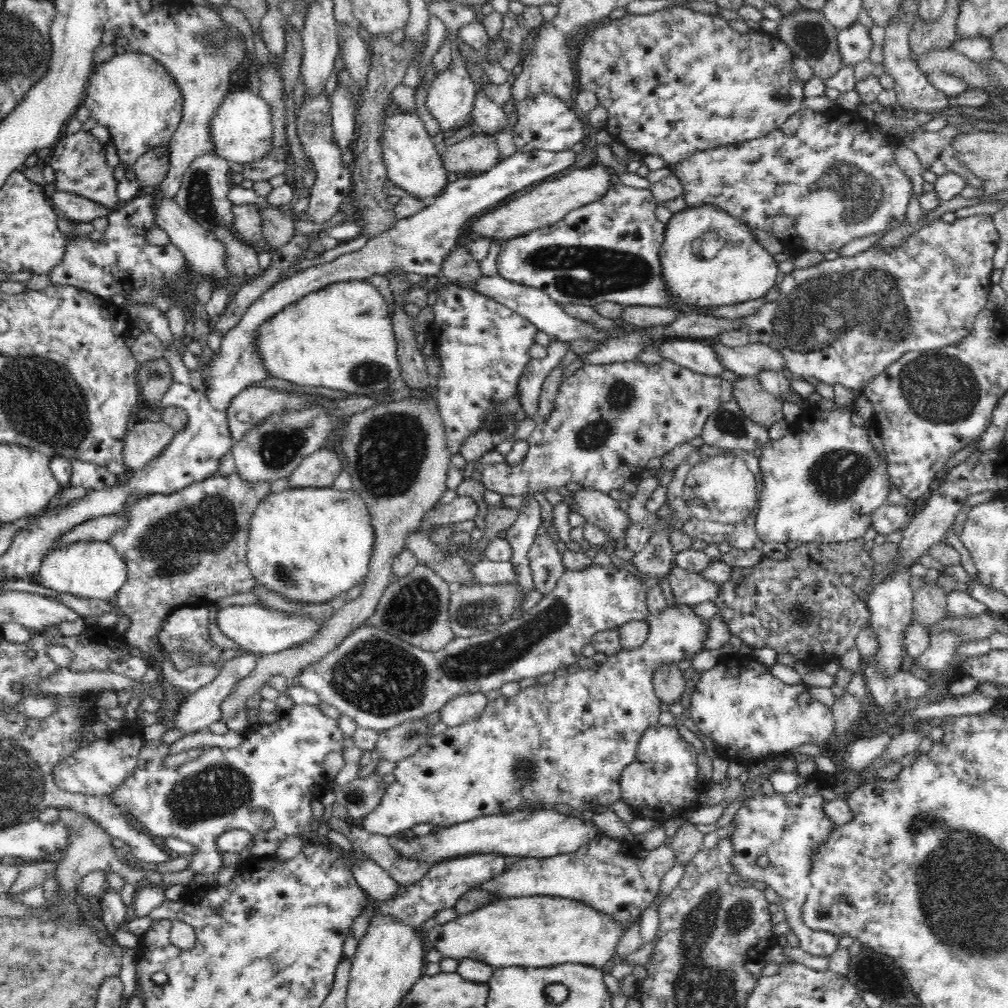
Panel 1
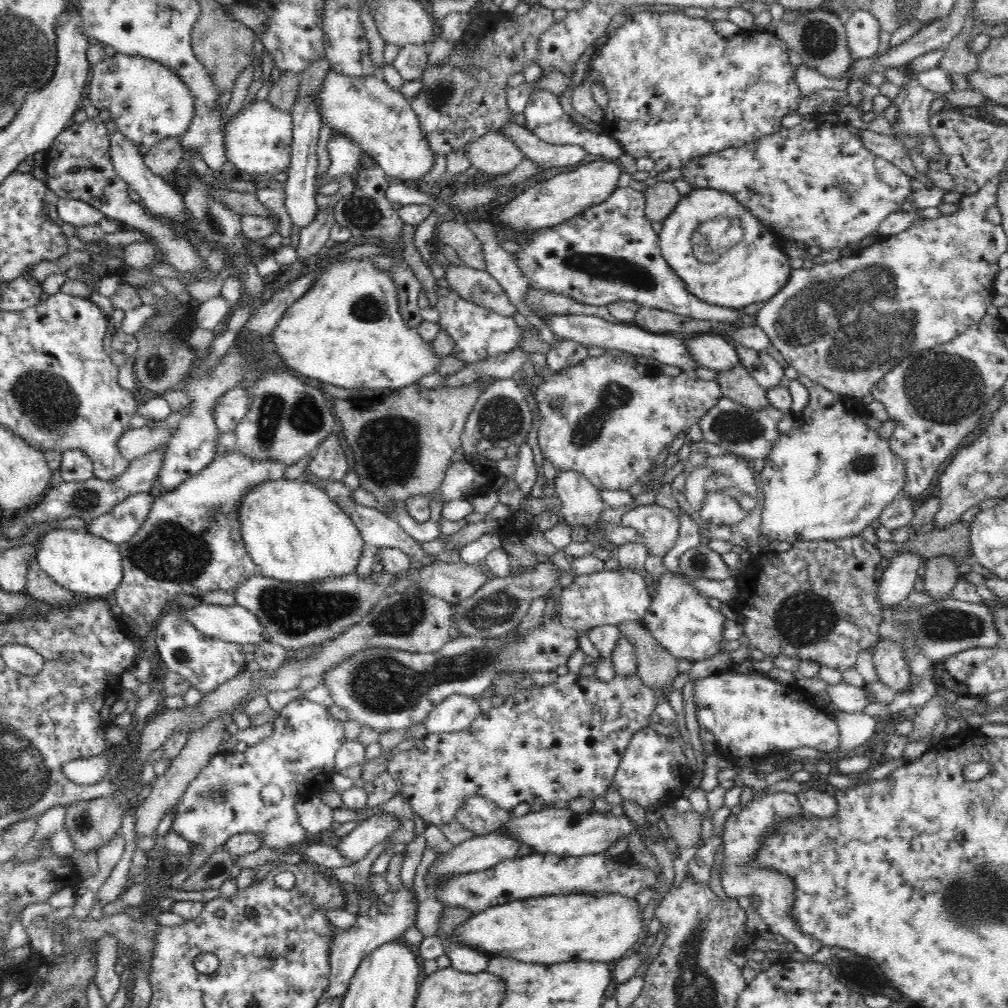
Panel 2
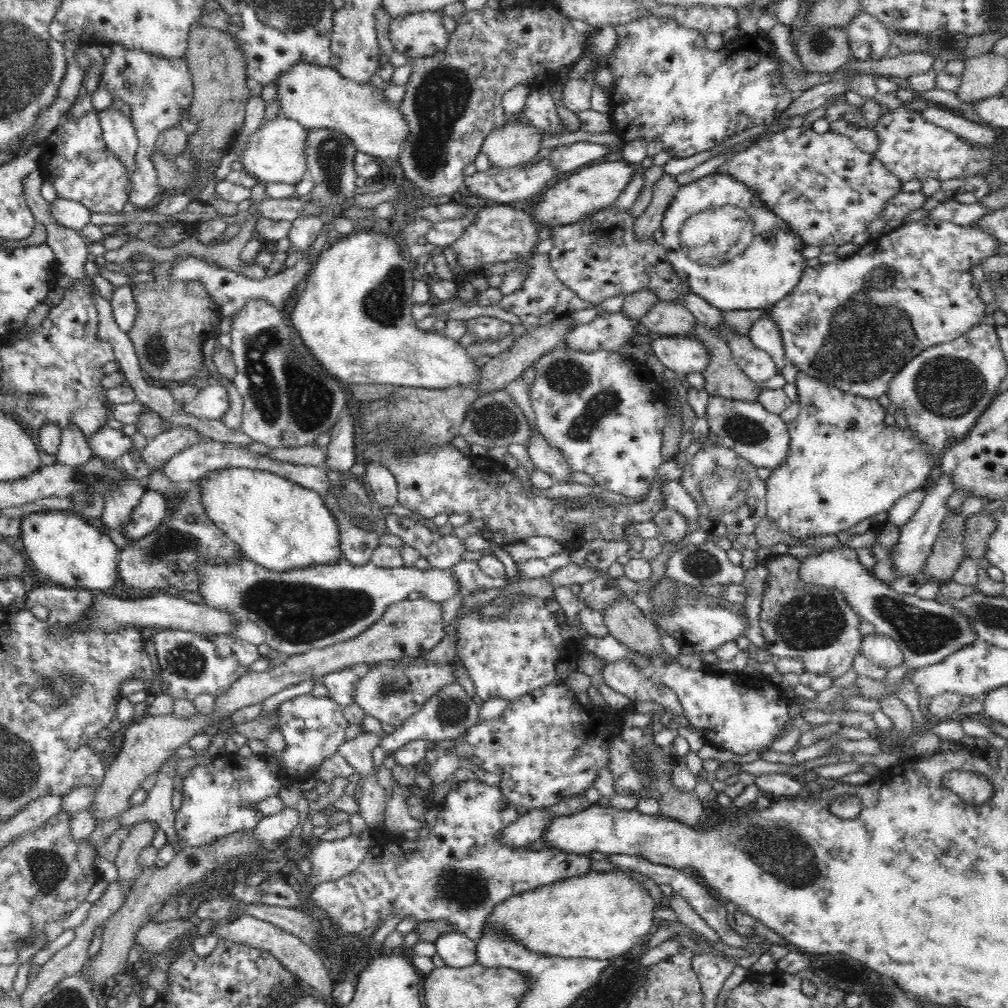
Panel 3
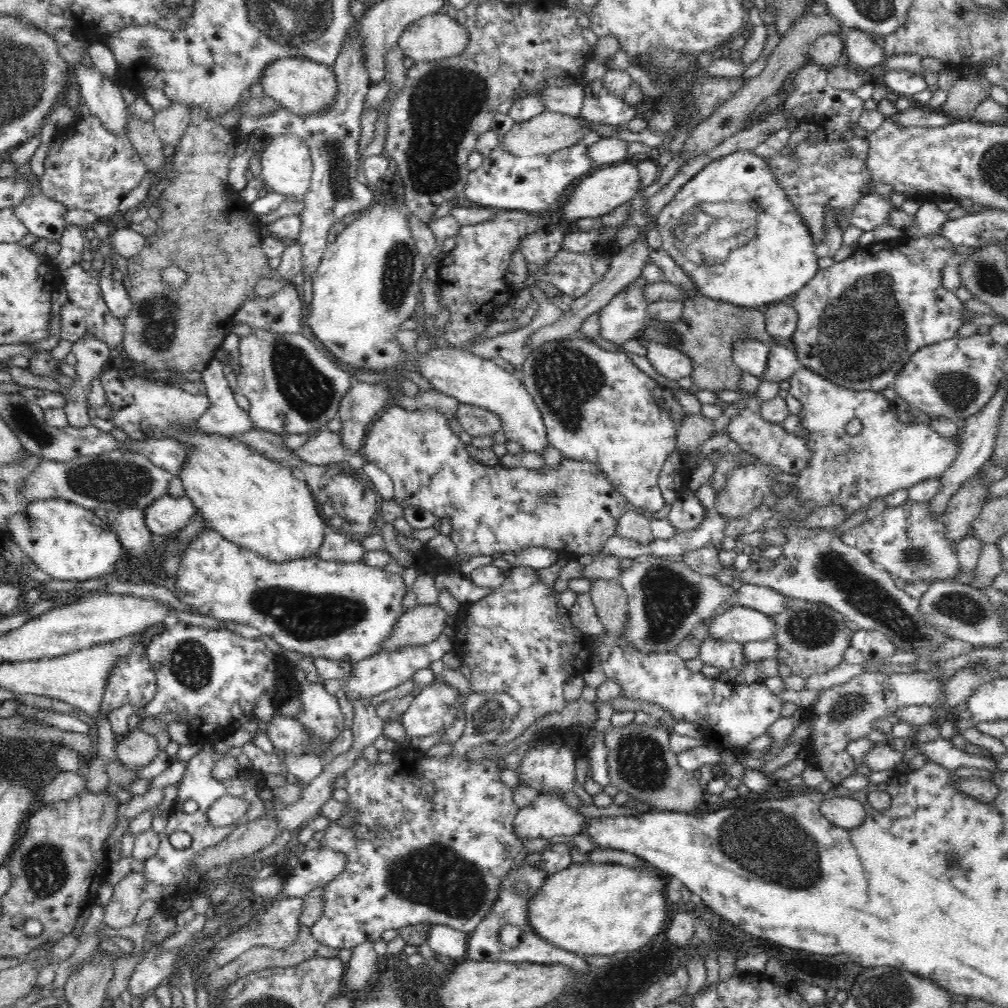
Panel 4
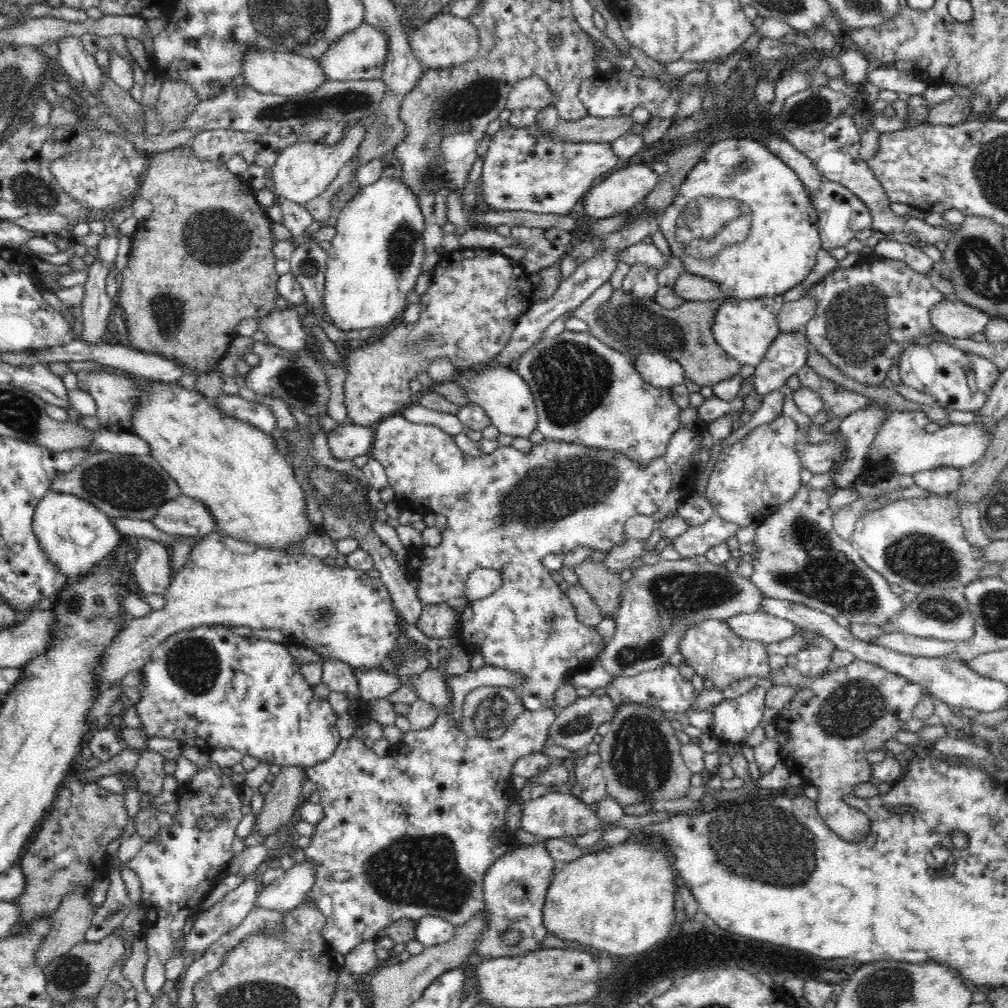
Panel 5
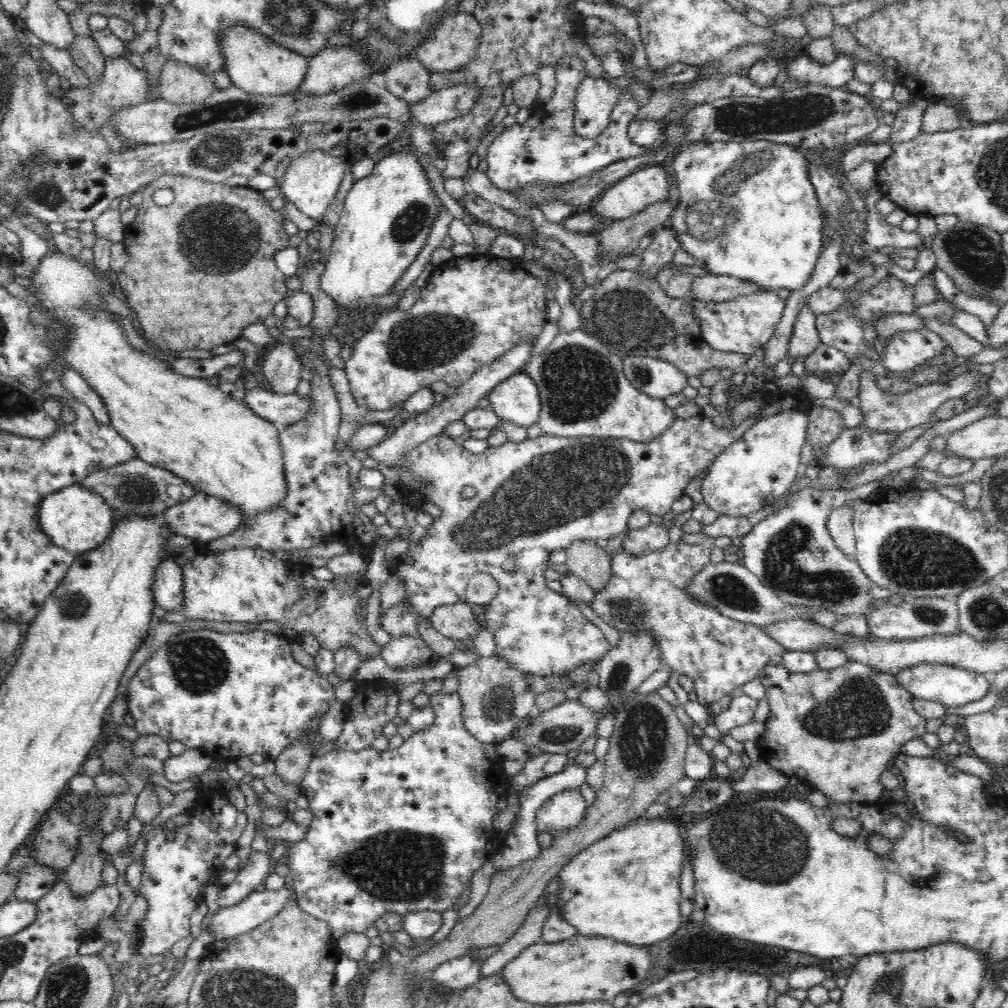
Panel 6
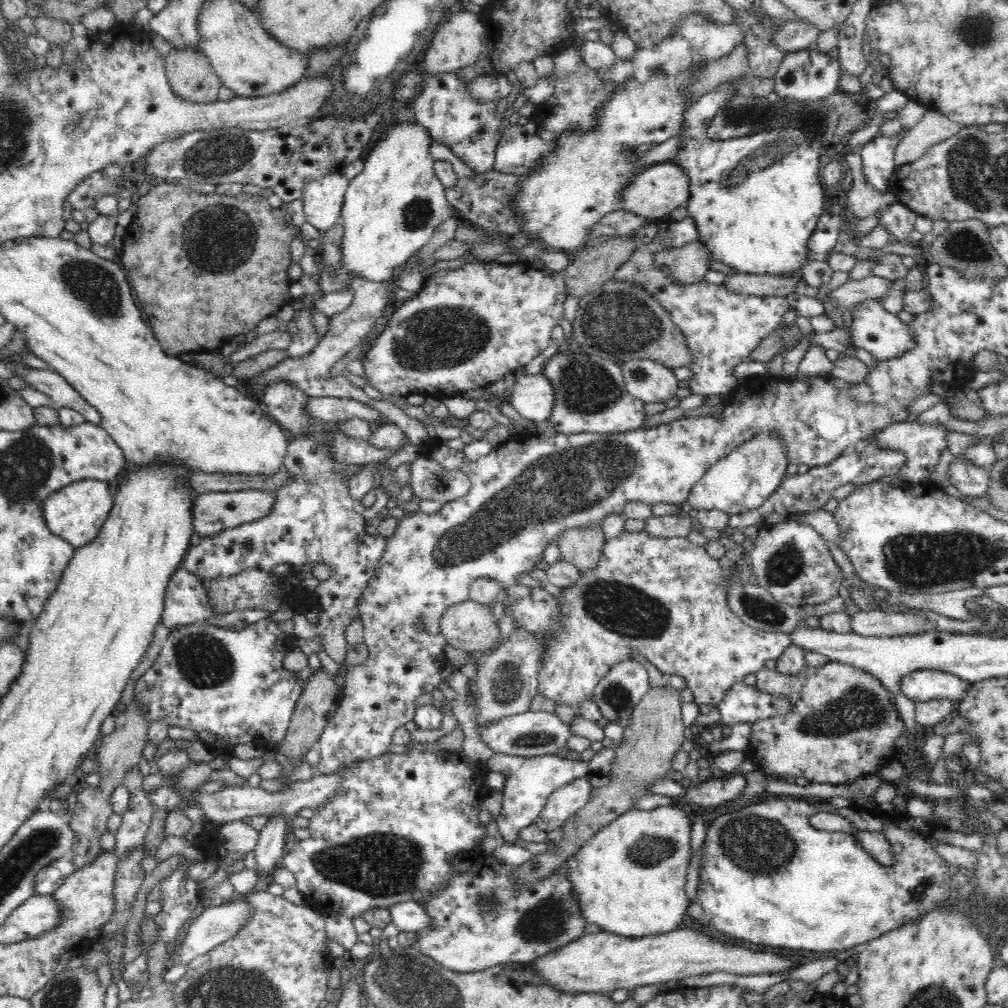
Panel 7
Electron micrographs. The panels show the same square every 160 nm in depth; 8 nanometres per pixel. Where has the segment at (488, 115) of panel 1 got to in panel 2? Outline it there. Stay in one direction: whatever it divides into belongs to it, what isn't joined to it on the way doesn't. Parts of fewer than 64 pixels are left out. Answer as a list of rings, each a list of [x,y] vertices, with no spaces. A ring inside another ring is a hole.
[[[508,122],[500,130],[508,135],[516,146],[524,153],[525,158],[533,160],[543,168],[566,168],[566,166],[578,166],[587,152],[584,147],[575,144],[554,145],[540,140],[526,127],[513,122]]]

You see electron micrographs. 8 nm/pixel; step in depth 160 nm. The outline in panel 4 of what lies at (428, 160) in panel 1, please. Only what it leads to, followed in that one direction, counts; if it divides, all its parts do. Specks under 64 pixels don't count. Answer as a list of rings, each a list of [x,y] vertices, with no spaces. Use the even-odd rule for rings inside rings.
[[[284,57],[272,61],[263,70],[260,83],[264,92],[278,101],[282,108],[296,115],[319,113],[331,107],[333,98],[338,94],[333,67],[300,57]]]

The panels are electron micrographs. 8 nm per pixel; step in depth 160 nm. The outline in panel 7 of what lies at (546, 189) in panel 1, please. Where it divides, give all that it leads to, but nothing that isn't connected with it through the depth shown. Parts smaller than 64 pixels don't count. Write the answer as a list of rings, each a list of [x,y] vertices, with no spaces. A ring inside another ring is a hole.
[[[658,163],[636,174],[632,182],[622,190],[620,208],[647,219],[671,215],[672,210],[690,200],[690,179],[676,163]]]

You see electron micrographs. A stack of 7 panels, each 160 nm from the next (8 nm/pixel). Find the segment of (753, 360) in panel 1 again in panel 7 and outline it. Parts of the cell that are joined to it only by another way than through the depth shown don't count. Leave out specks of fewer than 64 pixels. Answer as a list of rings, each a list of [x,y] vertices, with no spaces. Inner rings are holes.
[[[629,360],[621,364],[621,371],[628,392],[645,403],[665,402],[679,389],[672,369],[660,362]]]

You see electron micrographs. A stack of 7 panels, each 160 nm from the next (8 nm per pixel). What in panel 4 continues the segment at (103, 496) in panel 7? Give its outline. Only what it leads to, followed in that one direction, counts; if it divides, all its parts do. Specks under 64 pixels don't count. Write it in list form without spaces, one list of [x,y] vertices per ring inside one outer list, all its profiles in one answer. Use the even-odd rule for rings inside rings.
[[[62,498],[36,500],[28,504],[24,511],[6,518],[6,525],[10,527],[12,539],[34,561],[35,567],[50,575],[52,579],[83,581],[106,576],[114,572],[115,564],[121,558],[121,542],[110,528],[110,524],[100,519],[93,510]]]

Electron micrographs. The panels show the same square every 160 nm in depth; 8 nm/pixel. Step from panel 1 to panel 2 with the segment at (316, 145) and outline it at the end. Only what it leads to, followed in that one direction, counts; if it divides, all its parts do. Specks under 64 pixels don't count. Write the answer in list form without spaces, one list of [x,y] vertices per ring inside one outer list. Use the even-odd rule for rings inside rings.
[[[324,209],[316,211],[318,214],[316,214],[317,218],[314,223],[299,231],[299,245],[297,247],[299,266],[324,248],[324,243],[329,238],[330,229],[337,223],[335,215],[328,214]]]

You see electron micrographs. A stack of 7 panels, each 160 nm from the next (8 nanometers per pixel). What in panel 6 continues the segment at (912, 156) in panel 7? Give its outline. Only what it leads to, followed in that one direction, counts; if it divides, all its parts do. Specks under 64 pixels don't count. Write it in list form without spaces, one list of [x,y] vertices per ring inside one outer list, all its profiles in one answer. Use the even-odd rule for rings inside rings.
[[[944,101],[930,102],[926,105],[922,117],[921,132],[948,132],[960,128],[958,108],[948,105]]]

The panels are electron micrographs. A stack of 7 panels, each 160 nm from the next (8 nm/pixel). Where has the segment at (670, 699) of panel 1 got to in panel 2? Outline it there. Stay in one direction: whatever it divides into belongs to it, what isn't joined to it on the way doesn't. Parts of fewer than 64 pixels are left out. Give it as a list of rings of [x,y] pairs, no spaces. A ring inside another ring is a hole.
[[[627,620],[618,626],[621,638],[632,638],[637,656],[637,674],[649,688],[669,689],[667,686],[680,673],[678,657],[664,649],[652,638],[652,633],[641,620]]]

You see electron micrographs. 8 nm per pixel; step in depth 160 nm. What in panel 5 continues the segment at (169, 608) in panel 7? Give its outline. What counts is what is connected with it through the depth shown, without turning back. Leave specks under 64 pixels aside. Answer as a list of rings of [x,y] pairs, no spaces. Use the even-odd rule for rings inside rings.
[[[125,537],[126,540],[133,542],[132,548],[138,551],[133,571],[138,588],[148,594],[164,595],[174,574],[174,570],[170,570],[172,552],[169,546],[142,537],[127,537]]]

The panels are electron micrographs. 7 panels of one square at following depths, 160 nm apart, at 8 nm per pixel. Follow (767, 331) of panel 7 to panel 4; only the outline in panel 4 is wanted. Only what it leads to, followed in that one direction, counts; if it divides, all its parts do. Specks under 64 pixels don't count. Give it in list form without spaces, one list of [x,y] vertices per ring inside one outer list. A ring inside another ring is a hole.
[[[736,339],[732,343],[732,360],[743,372],[750,372],[761,380],[766,365],[771,344],[758,339]]]

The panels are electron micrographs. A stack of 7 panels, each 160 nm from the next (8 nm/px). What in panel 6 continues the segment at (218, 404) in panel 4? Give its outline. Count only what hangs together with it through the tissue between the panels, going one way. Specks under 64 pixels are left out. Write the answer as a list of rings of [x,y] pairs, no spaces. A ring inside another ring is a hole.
[[[260,385],[245,391],[243,400],[254,413],[272,422],[279,431],[304,420],[310,412],[310,406],[312,406],[308,395],[276,394],[261,389]]]

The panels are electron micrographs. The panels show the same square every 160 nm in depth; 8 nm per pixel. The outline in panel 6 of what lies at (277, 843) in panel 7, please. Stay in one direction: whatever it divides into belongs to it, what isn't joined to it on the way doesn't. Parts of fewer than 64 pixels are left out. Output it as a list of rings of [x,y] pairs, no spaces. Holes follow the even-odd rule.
[[[252,852],[233,882],[222,886],[219,891],[217,902],[220,908],[232,908],[249,894],[260,890],[273,862],[271,853]]]

